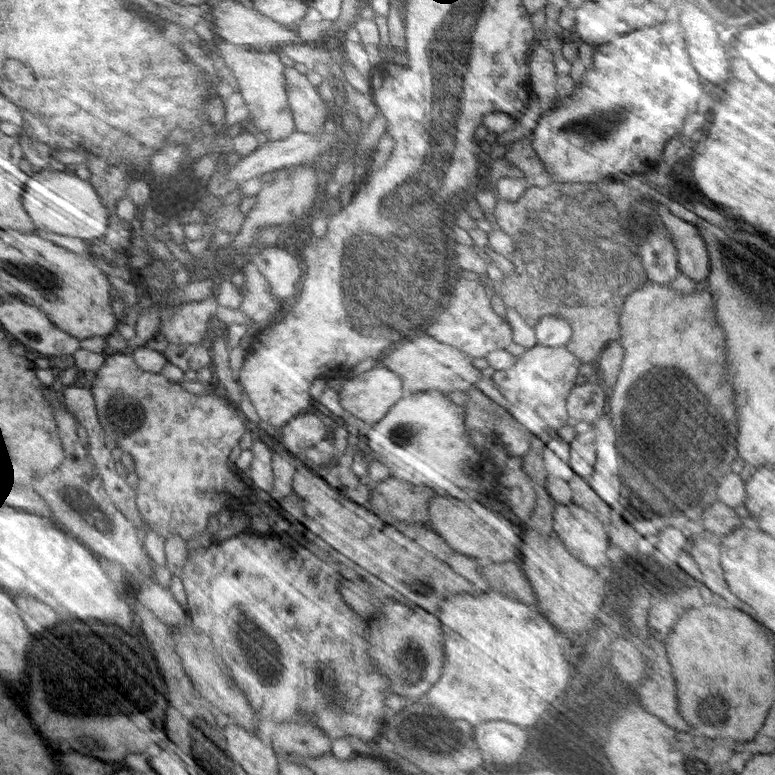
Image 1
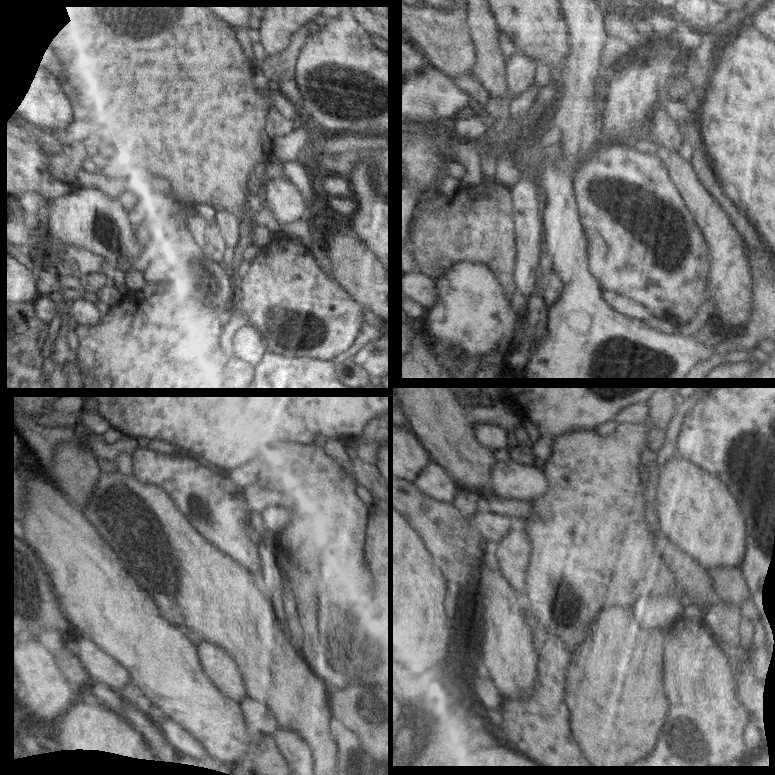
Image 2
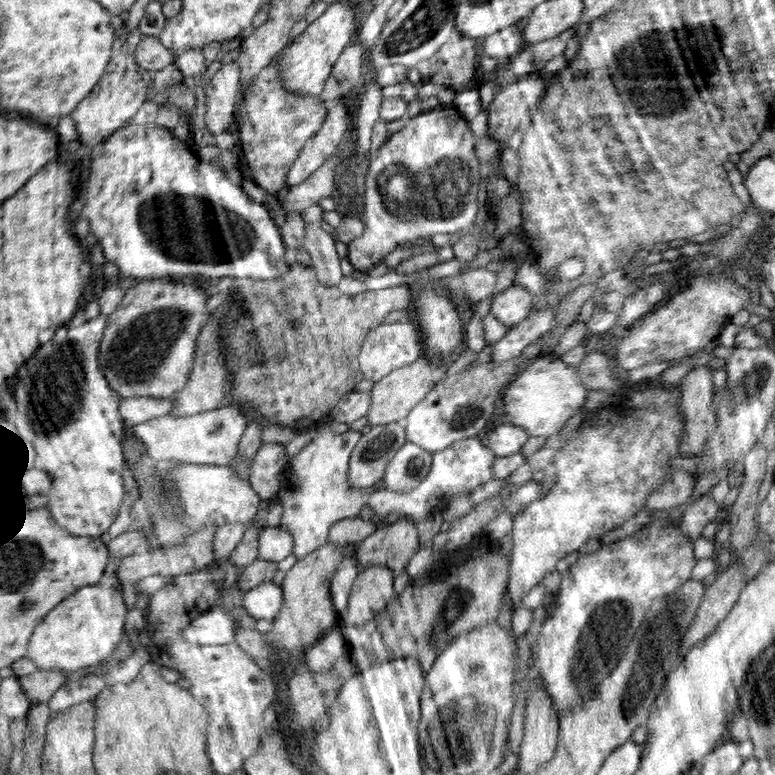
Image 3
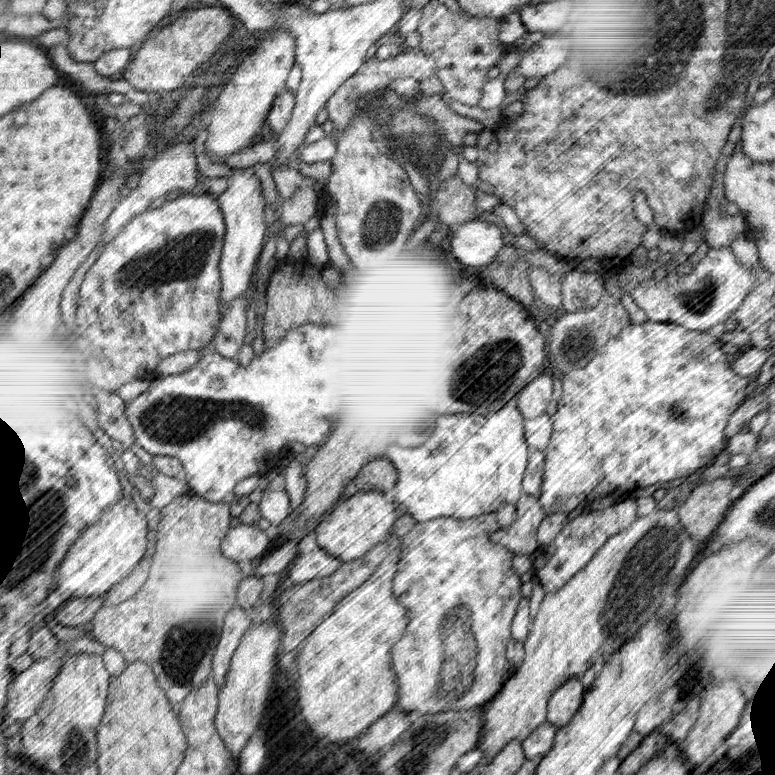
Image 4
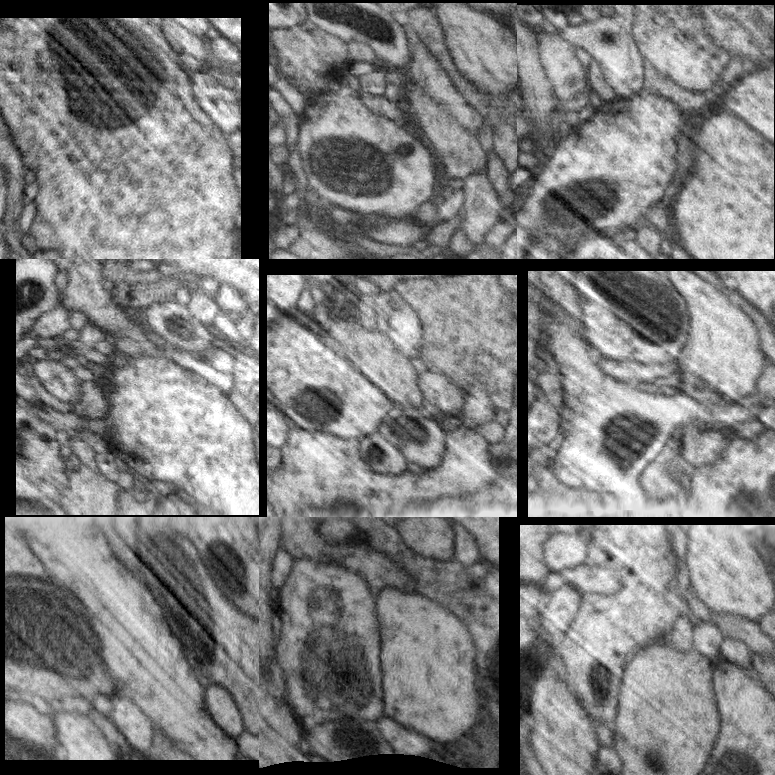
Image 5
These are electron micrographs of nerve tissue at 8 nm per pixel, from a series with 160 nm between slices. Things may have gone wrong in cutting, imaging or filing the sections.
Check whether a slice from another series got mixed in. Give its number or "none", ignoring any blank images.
none

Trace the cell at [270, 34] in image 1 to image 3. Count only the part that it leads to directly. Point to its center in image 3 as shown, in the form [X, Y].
[558, 14]

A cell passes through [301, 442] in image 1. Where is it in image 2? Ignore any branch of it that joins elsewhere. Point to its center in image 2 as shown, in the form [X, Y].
[248, 343]

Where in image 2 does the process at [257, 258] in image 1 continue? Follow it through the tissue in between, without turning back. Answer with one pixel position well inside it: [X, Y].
[285, 202]

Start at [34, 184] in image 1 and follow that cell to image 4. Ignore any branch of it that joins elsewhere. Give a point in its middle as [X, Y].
[772, 131]

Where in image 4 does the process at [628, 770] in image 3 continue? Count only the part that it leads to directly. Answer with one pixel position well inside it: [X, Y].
[563, 702]

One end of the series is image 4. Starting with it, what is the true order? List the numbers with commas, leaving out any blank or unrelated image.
4, 2, 5, 3, 1

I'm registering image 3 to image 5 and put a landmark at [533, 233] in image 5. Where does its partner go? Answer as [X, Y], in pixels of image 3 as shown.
[255, 253]

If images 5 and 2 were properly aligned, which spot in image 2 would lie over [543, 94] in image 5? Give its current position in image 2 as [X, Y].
[583, 19]

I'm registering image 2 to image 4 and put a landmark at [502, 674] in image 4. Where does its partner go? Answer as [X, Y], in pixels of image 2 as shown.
[292, 633]

